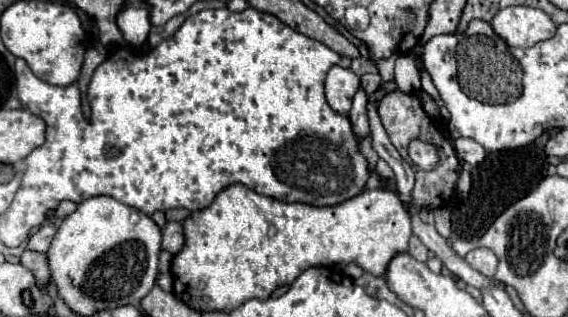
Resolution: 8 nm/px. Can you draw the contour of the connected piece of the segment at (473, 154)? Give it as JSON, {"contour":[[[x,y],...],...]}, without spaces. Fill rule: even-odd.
{"contour":[[[456,139],[454,149],[456,149],[458,157],[468,165],[478,165],[486,157],[484,147],[480,143],[476,143],[474,139]]]}

